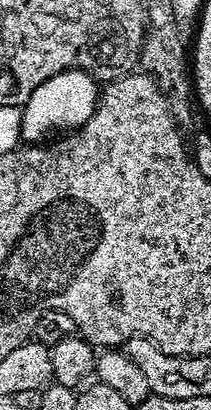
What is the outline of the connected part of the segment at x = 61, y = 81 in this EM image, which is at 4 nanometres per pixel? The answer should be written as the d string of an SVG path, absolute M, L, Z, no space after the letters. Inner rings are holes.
M65 70L52 76L52 80L44 80L44 84L28 96L26 105L22 107L22 142L42 144L51 136L79 130L98 107L99 97L99 83L83 70Z

